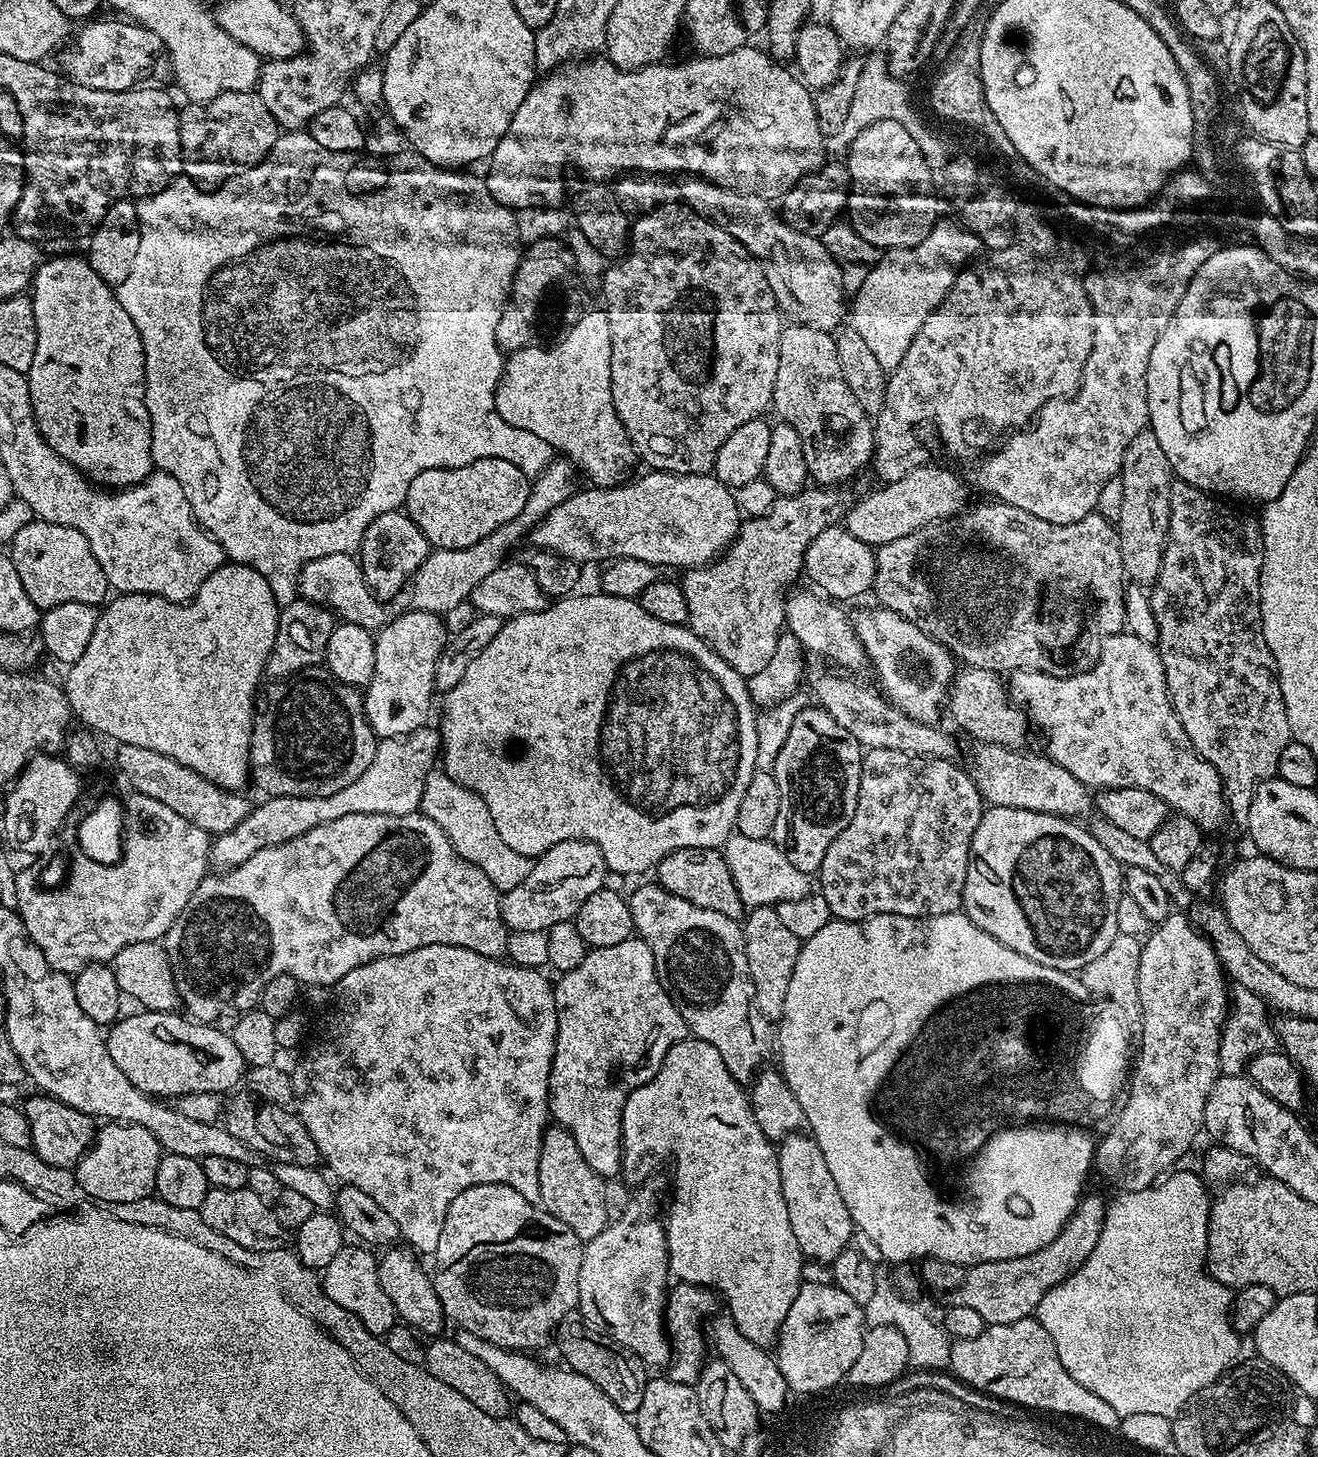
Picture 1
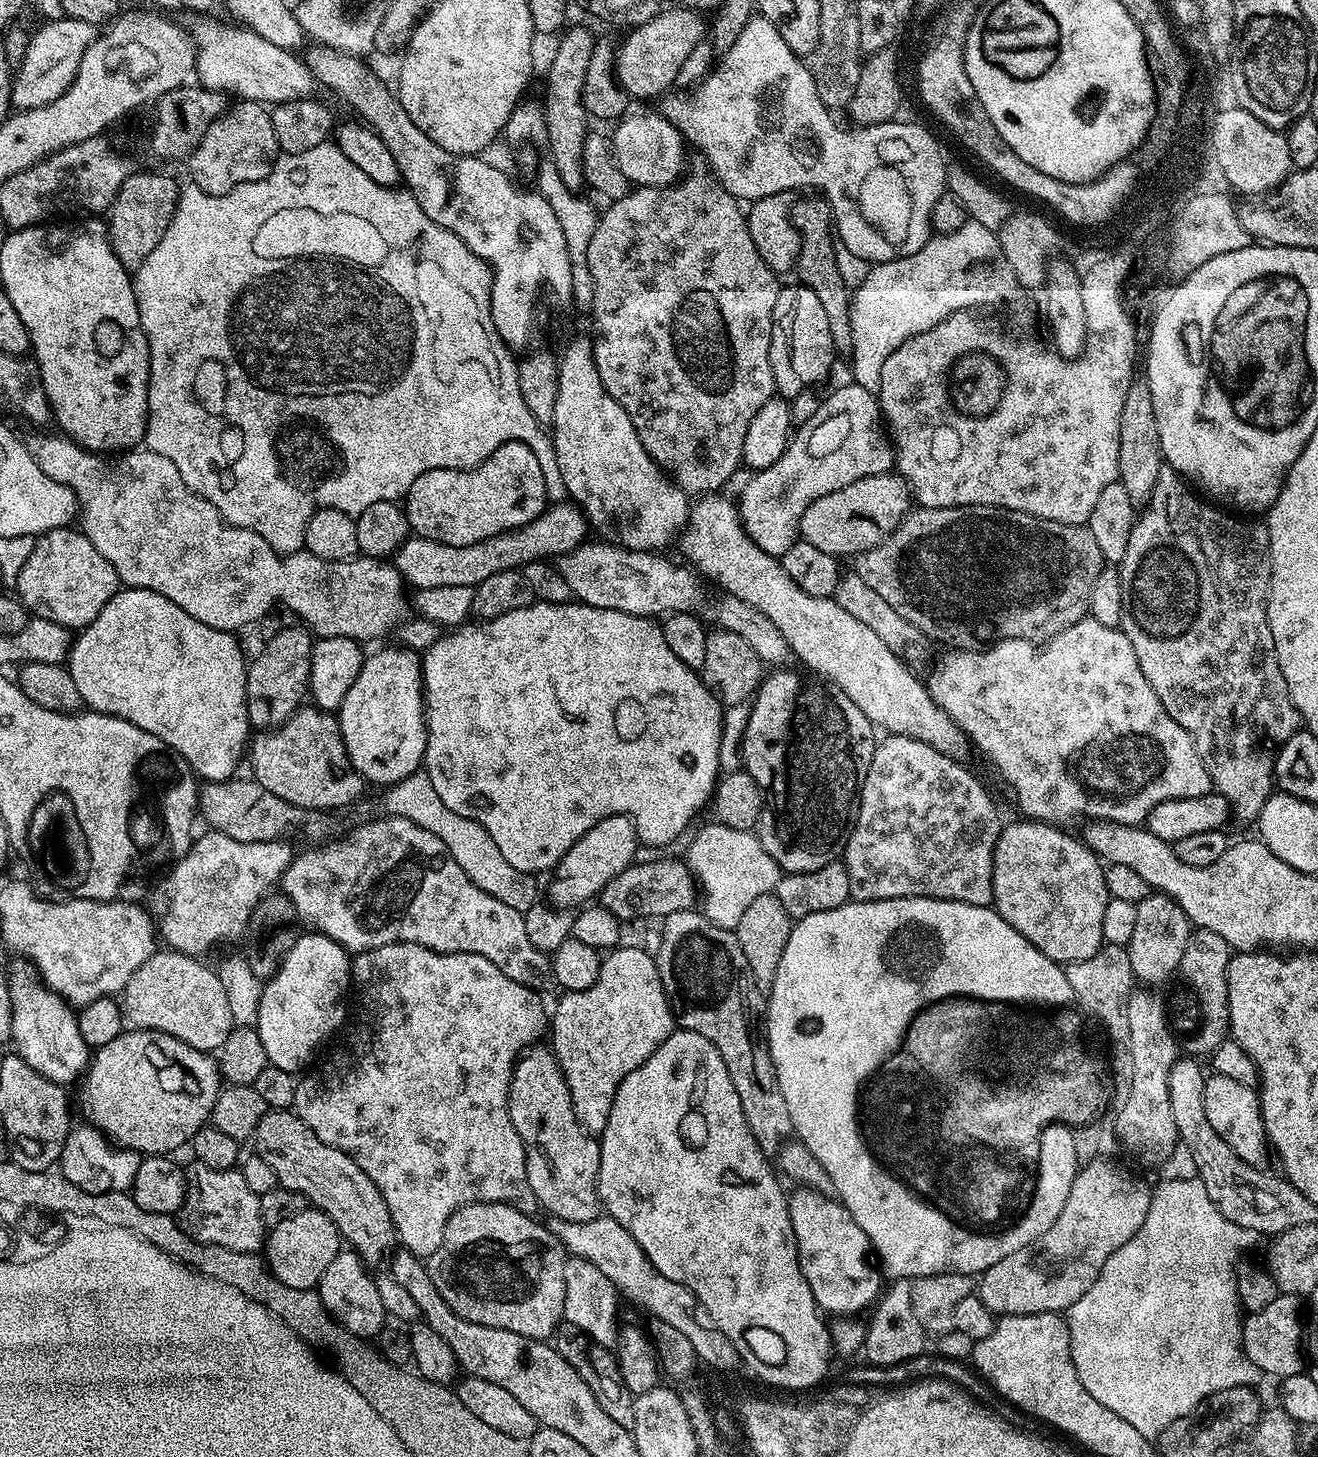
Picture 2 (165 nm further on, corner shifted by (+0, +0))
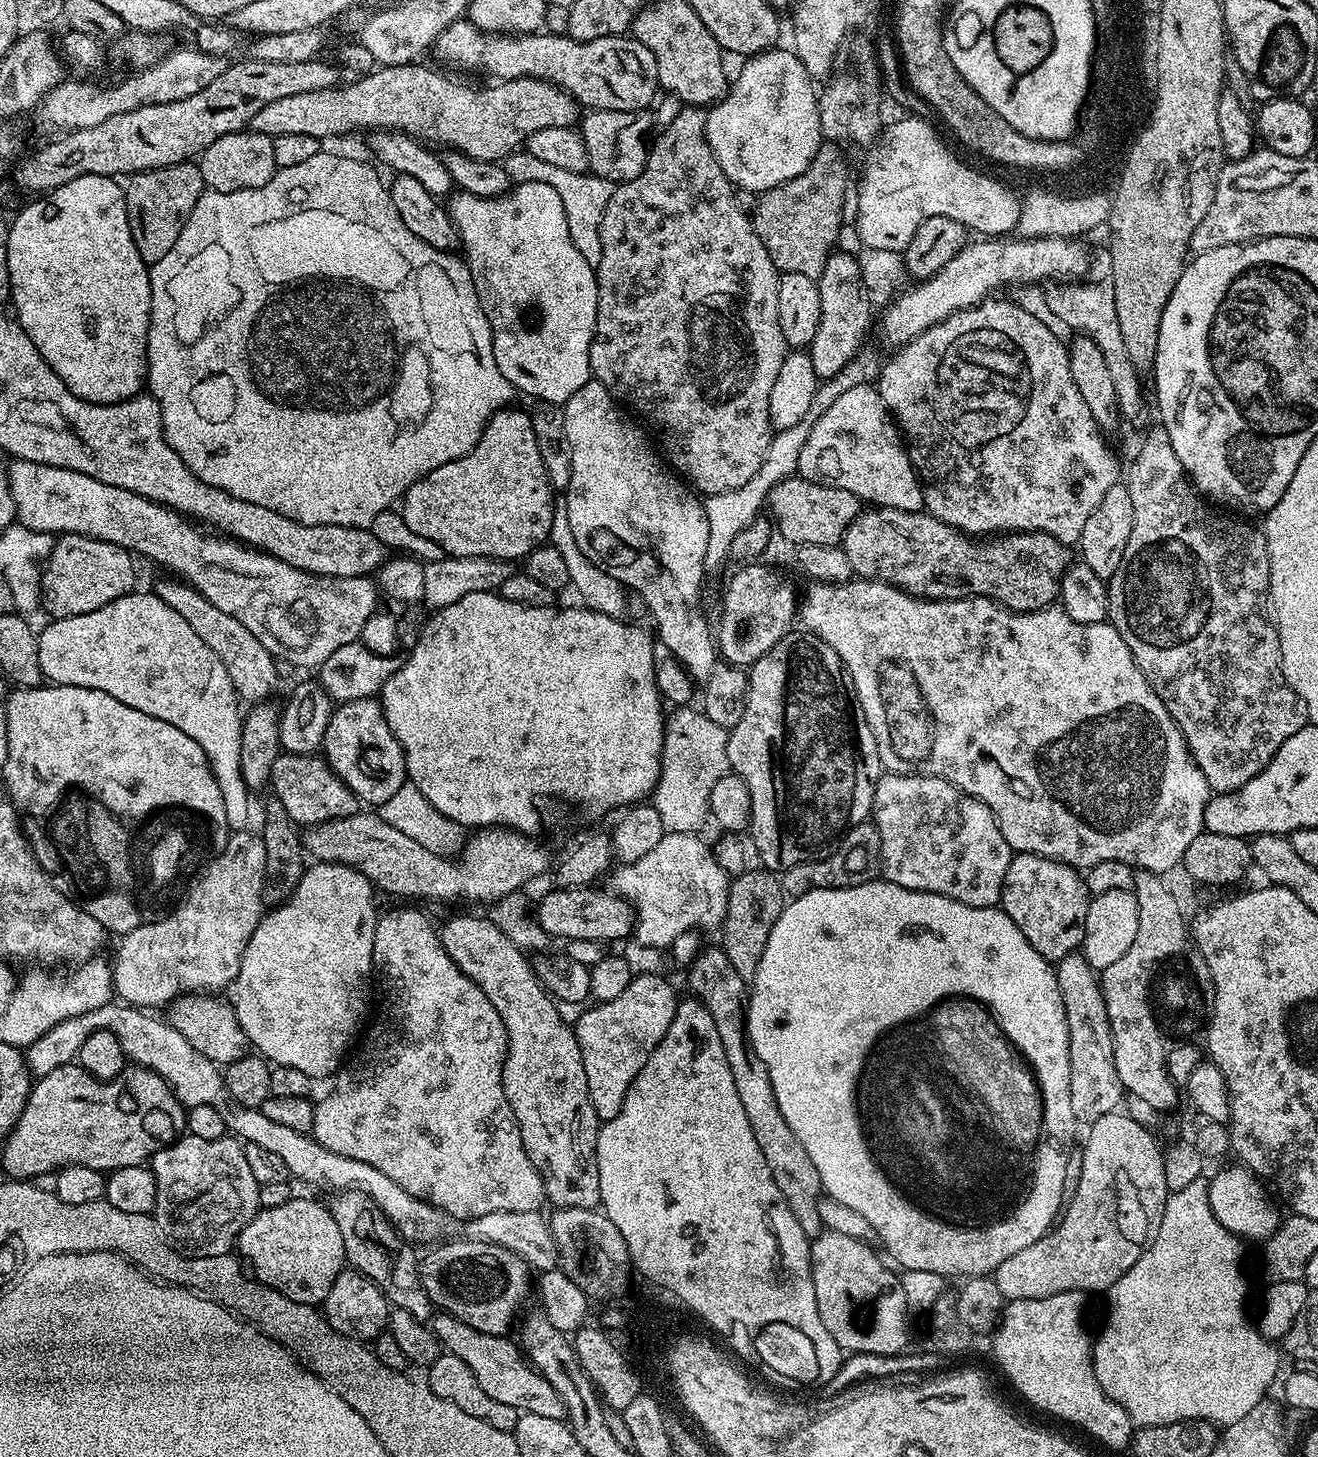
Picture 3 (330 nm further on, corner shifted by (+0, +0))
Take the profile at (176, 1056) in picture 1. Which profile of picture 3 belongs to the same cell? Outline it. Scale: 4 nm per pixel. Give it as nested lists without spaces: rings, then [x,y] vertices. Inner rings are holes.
[[[73,1062],[63,1064],[54,1070],[50,1070],[50,1074],[39,1077],[32,1085],[32,1093],[28,1096],[26,1106],[22,1110],[22,1114],[18,1118],[18,1122],[9,1132],[7,1140],[3,1141],[4,1148],[4,1168],[9,1177],[12,1178],[40,1178],[36,1176],[44,1176],[48,1171],[59,1170],[61,1168],[70,1167],[72,1164],[81,1164],[83,1167],[92,1167],[96,1171],[107,1173],[114,1168],[122,1166],[143,1165],[145,1161],[154,1155],[159,1148],[164,1148],[167,1144],[173,1144],[174,1141],[185,1131],[186,1128],[186,1109],[180,1103],[180,1099],[173,1092],[171,1086],[165,1082],[158,1073],[152,1072],[148,1068],[139,1066],[126,1066],[113,1080],[102,1081],[97,1076],[92,1076],[85,1068],[81,1068],[79,1063]]]

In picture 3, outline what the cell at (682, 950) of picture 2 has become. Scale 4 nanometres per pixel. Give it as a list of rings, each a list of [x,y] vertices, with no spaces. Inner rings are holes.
[[[720,946],[705,947],[692,961],[690,971],[692,973],[688,976],[688,984],[692,987],[691,995],[702,1001],[706,1010],[710,1010],[714,1026],[718,1026],[718,1038],[722,1038],[722,1046],[734,1074],[734,1086],[738,1086],[738,1099],[746,1110],[746,1118],[750,1118],[750,1130],[754,1130],[758,1150],[762,1150],[774,1183],[778,1190],[782,1190],[782,1198],[786,1198],[790,1214],[798,1218],[798,1226],[802,1226],[809,1238],[815,1238],[822,1231],[818,1218],[818,1202],[822,1195],[820,1175],[814,1162],[810,1162],[810,1154],[806,1154],[806,1146],[798,1142],[794,1130],[790,1130],[786,1118],[782,1118],[782,1110],[778,1110],[778,1098],[774,1098],[774,1086],[770,1082],[766,1062],[758,1058],[752,1041],[748,1038],[746,982],[736,973],[734,966],[730,964],[730,958],[726,958],[724,949]]]

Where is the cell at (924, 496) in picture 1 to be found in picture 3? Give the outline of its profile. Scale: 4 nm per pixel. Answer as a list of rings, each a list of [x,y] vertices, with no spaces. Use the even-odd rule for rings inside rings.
[[[793,474],[788,479],[778,482],[777,485],[770,490],[766,503],[767,511],[772,511],[770,515],[771,523],[774,525],[775,531],[780,532],[786,539],[792,543],[792,546],[801,544],[813,544],[814,546],[834,546],[843,541],[846,530],[860,516],[862,511],[862,502],[854,494],[850,494],[850,490],[842,490],[834,486],[826,486],[825,484],[813,484],[811,480],[805,480],[799,474]]]

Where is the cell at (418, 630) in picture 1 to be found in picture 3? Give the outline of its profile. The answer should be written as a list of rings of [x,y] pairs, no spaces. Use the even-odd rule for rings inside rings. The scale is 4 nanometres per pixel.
[[[366,696],[333,707],[322,752],[338,778],[342,778],[365,805],[379,806],[406,783],[408,771],[404,750],[386,722],[379,699]]]

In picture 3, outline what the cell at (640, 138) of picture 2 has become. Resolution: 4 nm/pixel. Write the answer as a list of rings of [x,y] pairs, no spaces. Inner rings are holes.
[[[592,110],[583,117],[578,131],[586,142],[586,154],[591,175],[613,182],[638,178],[648,161],[649,141],[644,135],[652,128],[648,114],[638,112],[602,112]]]

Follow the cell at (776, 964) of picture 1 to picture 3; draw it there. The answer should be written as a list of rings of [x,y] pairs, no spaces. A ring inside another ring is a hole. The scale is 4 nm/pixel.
[[[745,870],[729,883],[726,918],[722,925],[722,933],[724,932],[722,947],[726,958],[730,958],[730,964],[745,982],[751,982],[758,974],[762,950],[766,950],[770,930],[774,930],[774,922],[778,922],[786,903],[784,887],[780,885],[777,873],[759,871]]]

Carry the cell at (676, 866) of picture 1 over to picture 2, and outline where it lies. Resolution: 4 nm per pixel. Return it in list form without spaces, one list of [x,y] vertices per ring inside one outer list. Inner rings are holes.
[[[644,860],[633,862],[618,878],[610,878],[600,892],[598,904],[621,922],[639,916],[663,918],[675,912],[687,912],[698,904],[698,885],[687,863],[680,860]]]

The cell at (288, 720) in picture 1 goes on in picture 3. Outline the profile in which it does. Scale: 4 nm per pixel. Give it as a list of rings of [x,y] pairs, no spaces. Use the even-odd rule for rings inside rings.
[[[284,752],[280,755],[272,767],[270,792],[275,800],[286,806],[286,814],[290,814],[298,826],[315,826],[327,820],[346,818],[362,808],[362,801],[352,793],[350,786],[346,786],[346,782],[342,782],[342,778],[338,778],[336,771],[320,754]]]

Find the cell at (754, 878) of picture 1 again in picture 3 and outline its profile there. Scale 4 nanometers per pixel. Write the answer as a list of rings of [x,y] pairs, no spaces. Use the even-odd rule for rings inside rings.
[[[670,832],[662,842],[650,850],[650,854],[638,858],[638,862],[620,864],[611,869],[607,887],[615,895],[628,901],[634,913],[634,936],[648,948],[667,949],[682,934],[704,928],[719,929],[726,918],[730,874],[716,861],[715,851],[699,835],[691,832]]]

